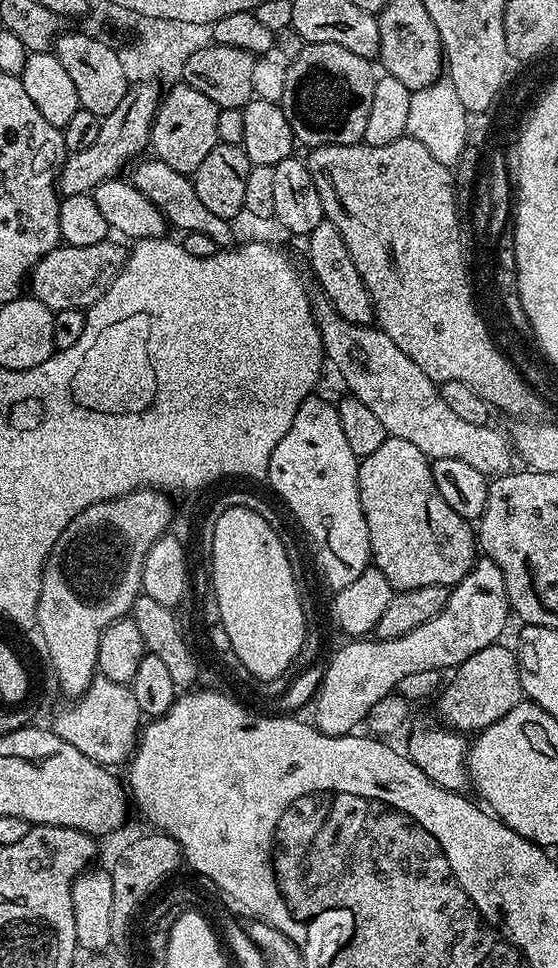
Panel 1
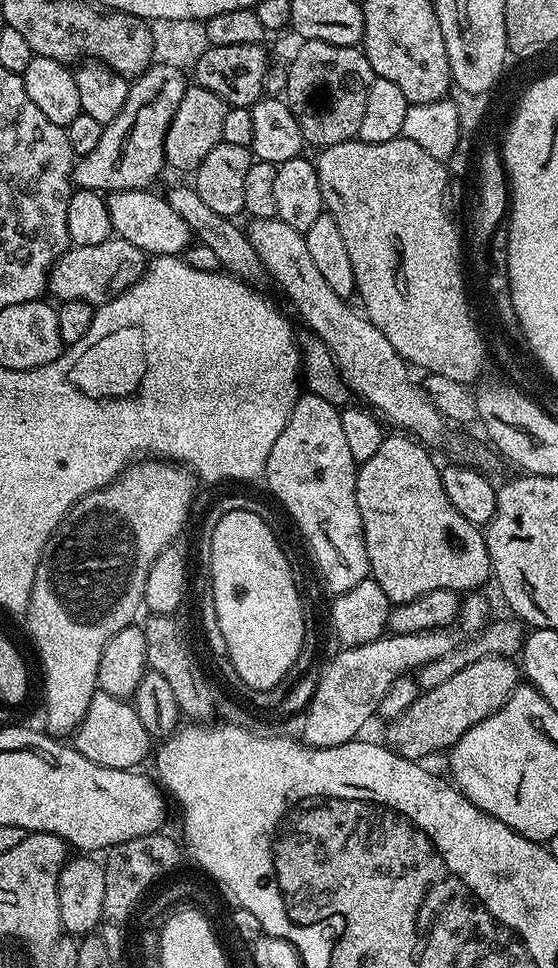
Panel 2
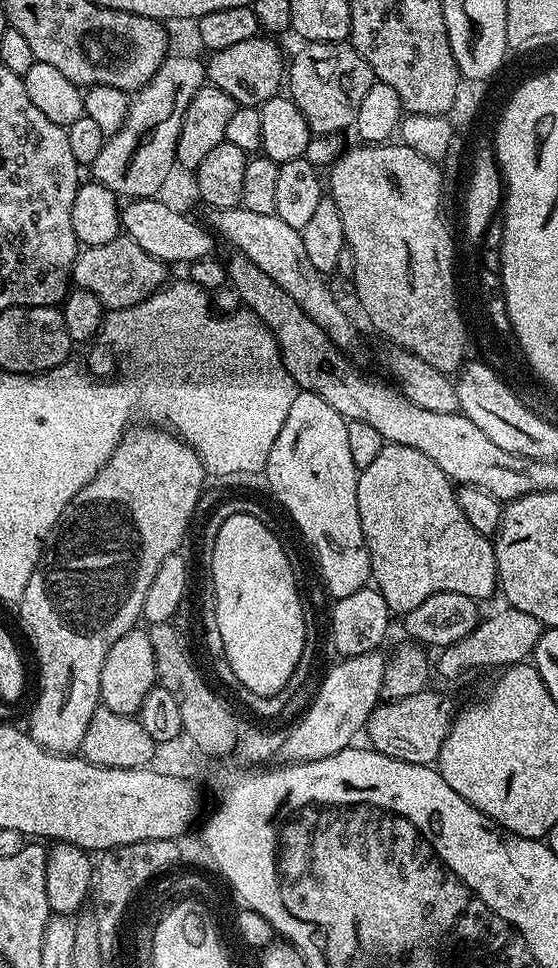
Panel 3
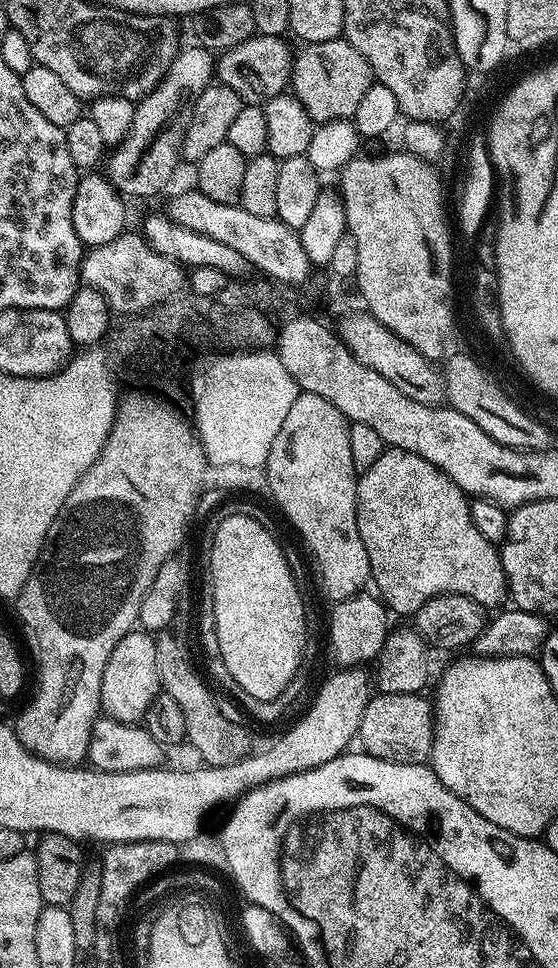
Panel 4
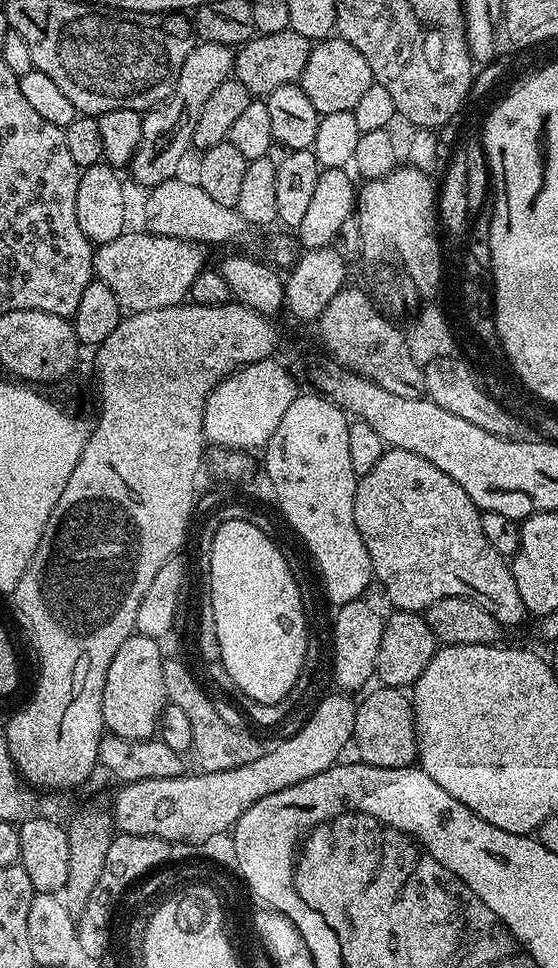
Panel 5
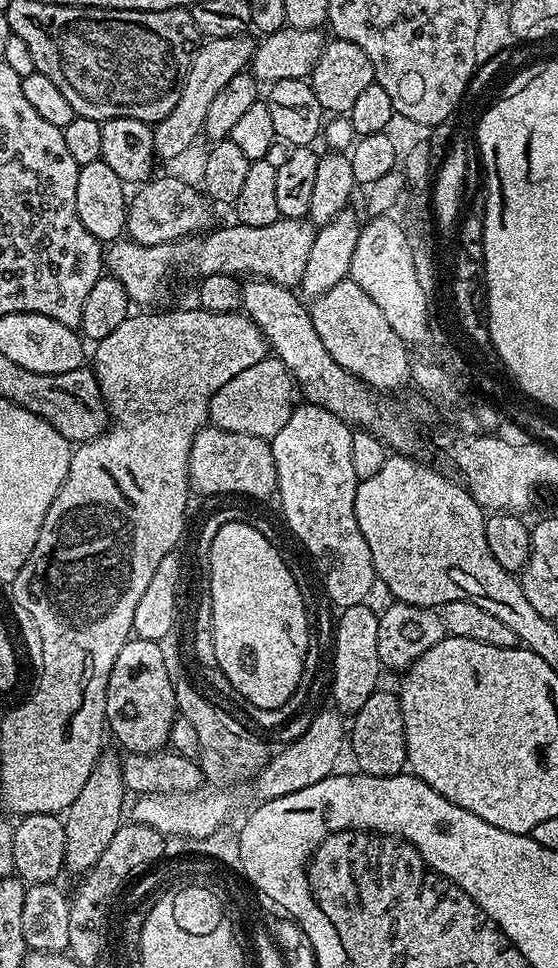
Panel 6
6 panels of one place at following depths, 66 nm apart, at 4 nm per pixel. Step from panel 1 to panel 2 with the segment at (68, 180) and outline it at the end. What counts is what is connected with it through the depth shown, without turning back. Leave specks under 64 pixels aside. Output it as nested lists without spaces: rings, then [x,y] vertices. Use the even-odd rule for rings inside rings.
[[[156,62],[129,83],[126,106],[118,110],[118,118],[104,125],[98,146],[72,165],[71,181],[77,189],[107,194],[118,190],[151,189],[155,185],[152,183],[166,168],[166,130],[170,130],[178,102],[182,102],[182,94],[190,86],[189,81],[184,81],[184,74],[183,67]]]

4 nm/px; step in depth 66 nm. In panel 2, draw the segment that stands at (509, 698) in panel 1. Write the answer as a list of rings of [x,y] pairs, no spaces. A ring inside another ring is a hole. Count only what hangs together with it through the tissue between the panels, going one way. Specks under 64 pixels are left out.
[[[506,656],[479,658],[465,669],[458,670],[440,686],[421,691],[409,708],[402,710],[402,714],[398,714],[393,720],[387,721],[388,729],[385,730],[383,739],[387,747],[407,760],[427,761],[427,756],[432,756],[443,748],[444,751],[451,749],[458,738],[462,738],[462,734],[470,730],[470,726],[495,714],[510,698],[521,680],[515,659]]]

